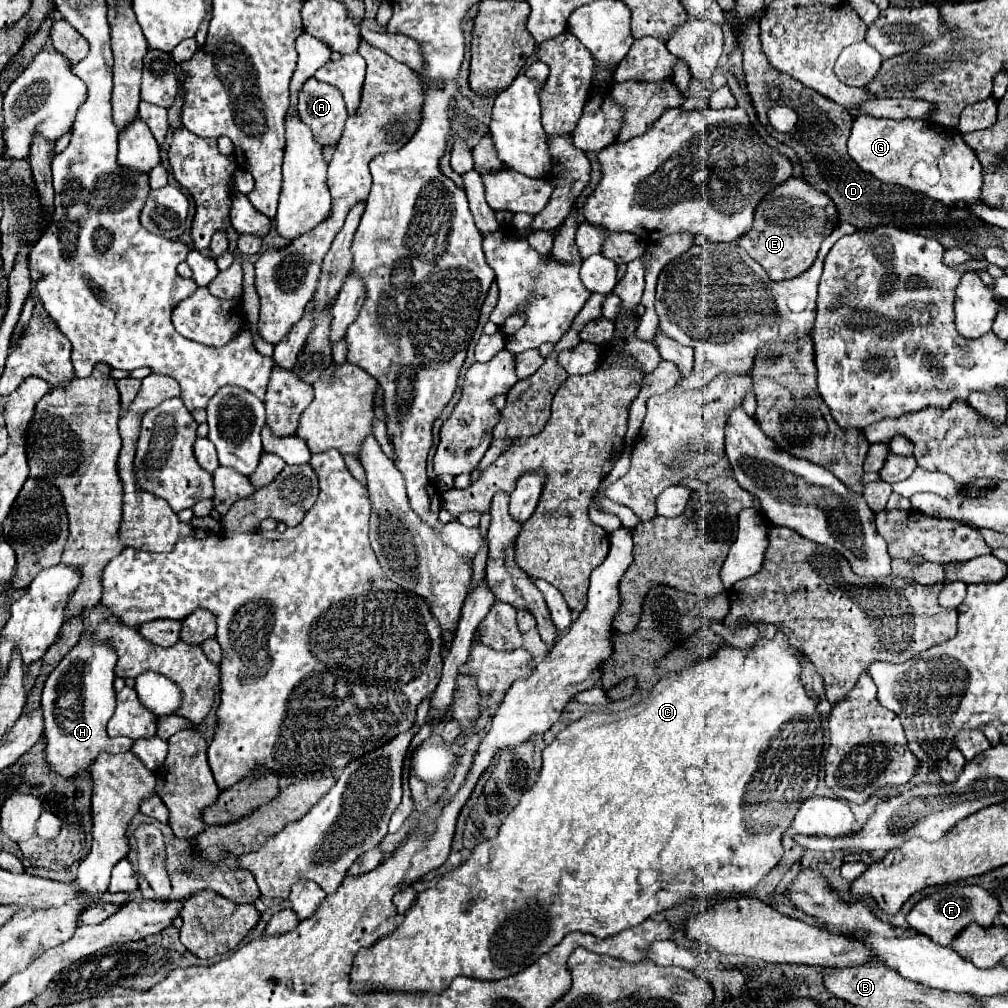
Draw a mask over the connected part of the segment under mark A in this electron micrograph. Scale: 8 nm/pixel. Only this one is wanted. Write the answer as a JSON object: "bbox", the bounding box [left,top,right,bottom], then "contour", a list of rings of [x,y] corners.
{"bbox":[297,77,347,147],"contour":[[[309,77],[299,91],[297,111],[323,147],[335,145],[341,139],[347,109],[337,87]]]}

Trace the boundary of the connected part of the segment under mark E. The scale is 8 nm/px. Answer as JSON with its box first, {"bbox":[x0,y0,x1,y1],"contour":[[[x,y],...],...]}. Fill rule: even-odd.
{"bbox":[739,177,837,281],"contour":[[[793,177],[771,191],[771,195],[759,203],[753,229],[741,237],[739,247],[745,249],[749,257],[755,259],[773,281],[791,279],[813,265],[821,241],[837,225],[837,207],[833,201],[829,201],[829,197],[825,197],[825,193],[819,189],[813,189],[805,179]]]}

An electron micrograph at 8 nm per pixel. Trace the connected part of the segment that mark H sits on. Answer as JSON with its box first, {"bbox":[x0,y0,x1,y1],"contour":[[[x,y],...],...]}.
{"bbox":[43,603,133,777],"contour":[[[99,603],[85,615],[83,623],[87,633],[81,635],[79,643],[71,649],[67,657],[53,669],[49,675],[45,689],[43,689],[43,715],[45,715],[45,761],[47,765],[61,777],[77,777],[83,771],[91,769],[93,759],[97,759],[99,753],[127,753],[133,745],[129,741],[127,745],[115,745],[119,741],[111,739],[107,735],[107,721],[115,713],[115,661],[117,653],[107,645],[105,641],[99,641],[91,635],[93,627],[101,621],[117,621],[115,617],[105,613],[105,607]]]}

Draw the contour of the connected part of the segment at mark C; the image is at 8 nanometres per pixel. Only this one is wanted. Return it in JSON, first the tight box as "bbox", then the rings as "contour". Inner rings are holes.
{"bbox":[351,633,823,995],"contour":[[[777,633],[773,641],[767,641],[767,639],[759,637],[755,649],[751,649],[751,651],[743,651],[743,649],[735,649],[735,647],[725,647],[725,649],[719,649],[719,651],[715,653],[715,657],[709,659],[709,661],[697,663],[697,665],[693,665],[693,667],[689,667],[689,669],[685,669],[685,671],[669,673],[669,677],[661,679],[661,681],[653,687],[653,691],[649,693],[649,697],[647,697],[645,701],[641,701],[639,705],[635,705],[633,709],[627,709],[627,711],[621,711],[621,713],[611,713],[611,715],[609,715],[609,713],[589,713],[589,715],[581,717],[579,721],[571,723],[567,729],[563,729],[563,731],[555,737],[555,741],[553,741],[549,747],[545,747],[545,751],[543,751],[543,769],[541,769],[541,773],[539,773],[539,779],[537,779],[535,785],[521,797],[519,805],[517,805],[517,807],[509,813],[509,817],[503,821],[503,825],[501,825],[501,829],[499,829],[499,835],[497,835],[495,839],[489,839],[489,841],[479,843],[479,845],[473,849],[471,857],[469,857],[461,867],[455,867],[453,871],[445,873],[445,875],[437,881],[435,887],[419,893],[417,903],[407,911],[403,923],[401,923],[391,935],[379,939],[371,949],[361,949],[361,951],[359,951],[359,955],[357,955],[355,961],[353,961],[351,991],[357,993],[357,995],[361,995],[361,993],[371,993],[371,991],[441,993],[441,991],[445,991],[445,989],[451,985],[451,981],[453,981],[455,977],[459,977],[459,975],[467,975],[467,977],[473,977],[473,979],[483,979],[483,981],[505,979],[505,977],[515,975],[515,973],[523,971],[525,967],[533,965],[543,953],[547,953],[551,947],[555,947],[555,945],[557,945],[567,933],[571,933],[571,931],[581,931],[581,933],[589,933],[589,935],[595,935],[595,937],[605,939],[605,937],[611,937],[611,935],[615,935],[615,933],[619,933],[619,931],[623,931],[623,929],[629,929],[629,927],[639,925],[641,921],[649,919],[649,917],[655,915],[655,913],[661,913],[661,911],[665,911],[665,909],[671,909],[671,907],[675,907],[675,905],[681,905],[681,903],[685,903],[687,899],[693,899],[693,897],[713,899],[713,897],[717,897],[717,895],[719,895],[719,897],[733,897],[733,895],[743,895],[743,893],[755,889],[755,887],[769,875],[769,871],[781,861],[781,857],[783,857],[781,837],[783,837],[783,833],[787,831],[787,827],[791,827],[791,821],[793,821],[797,809],[801,807],[801,803],[807,801],[807,799],[813,795],[815,787],[817,787],[819,759],[821,759],[821,751],[823,751],[823,727],[797,727],[797,725],[795,725],[795,721],[811,719],[811,717],[815,715],[815,701],[813,701],[813,697],[807,695],[807,691],[803,689],[801,679],[799,679],[799,673],[801,673],[799,659],[801,659],[801,655],[799,655],[797,649],[789,643],[787,635]],[[541,919],[543,919],[543,923],[545,923],[545,935],[543,935],[543,939],[541,939]]]}

